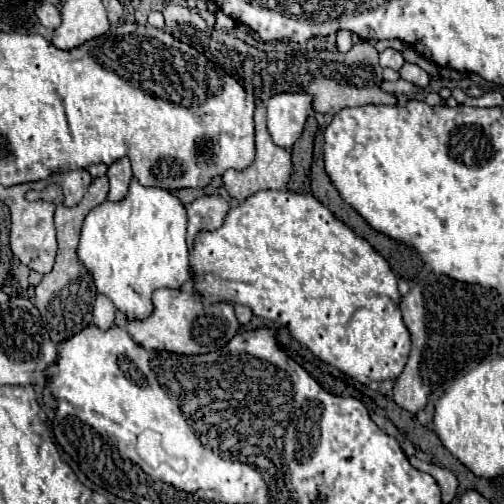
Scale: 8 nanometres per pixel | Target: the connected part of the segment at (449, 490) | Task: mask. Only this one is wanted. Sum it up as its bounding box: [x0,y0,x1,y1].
[411,461,457,503]

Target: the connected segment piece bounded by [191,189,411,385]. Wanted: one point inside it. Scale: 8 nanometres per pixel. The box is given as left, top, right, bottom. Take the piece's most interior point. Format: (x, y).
(285, 255)

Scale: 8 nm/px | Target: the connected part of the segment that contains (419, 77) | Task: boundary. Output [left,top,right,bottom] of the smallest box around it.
[399,63,431,87]

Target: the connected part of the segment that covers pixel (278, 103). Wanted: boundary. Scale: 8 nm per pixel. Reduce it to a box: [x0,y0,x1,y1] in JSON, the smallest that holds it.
[267,93,311,151]

